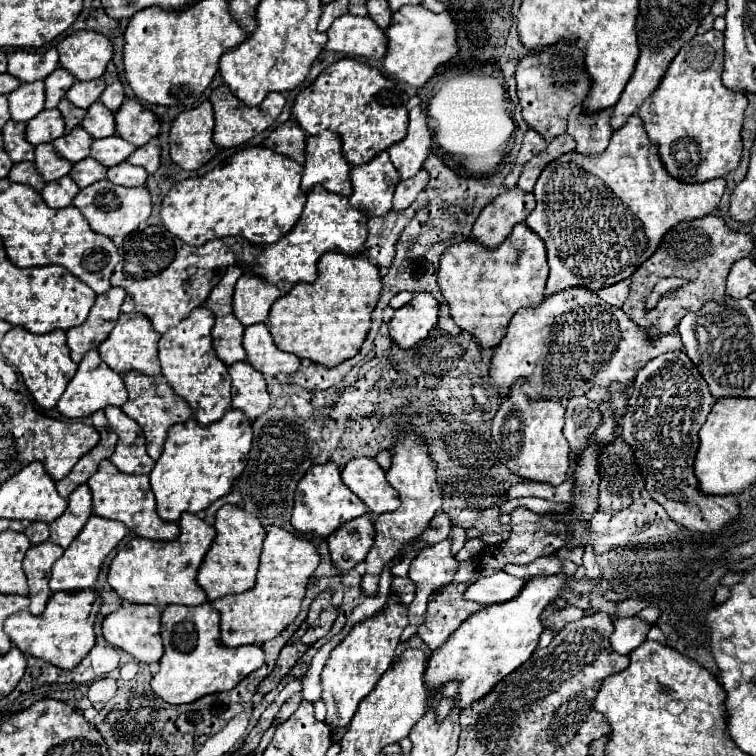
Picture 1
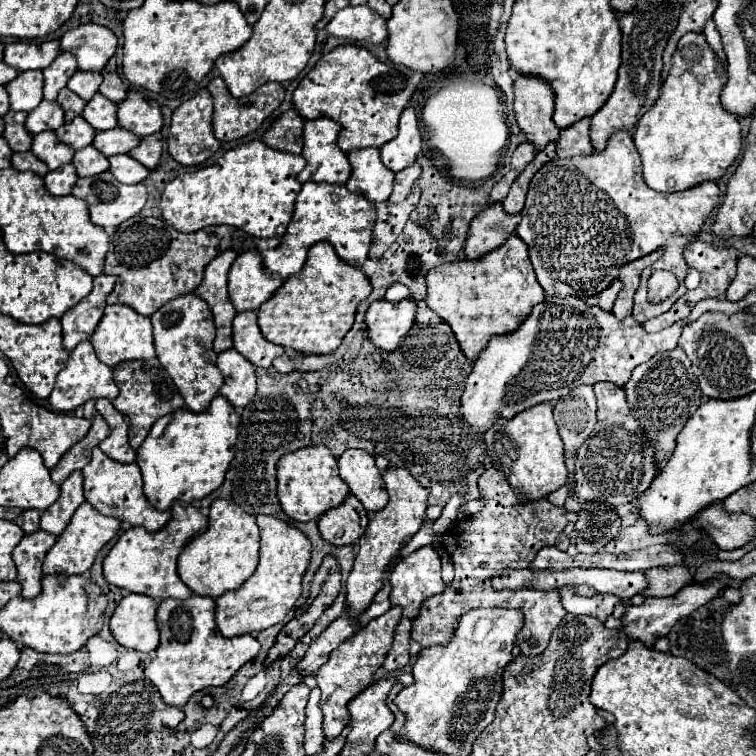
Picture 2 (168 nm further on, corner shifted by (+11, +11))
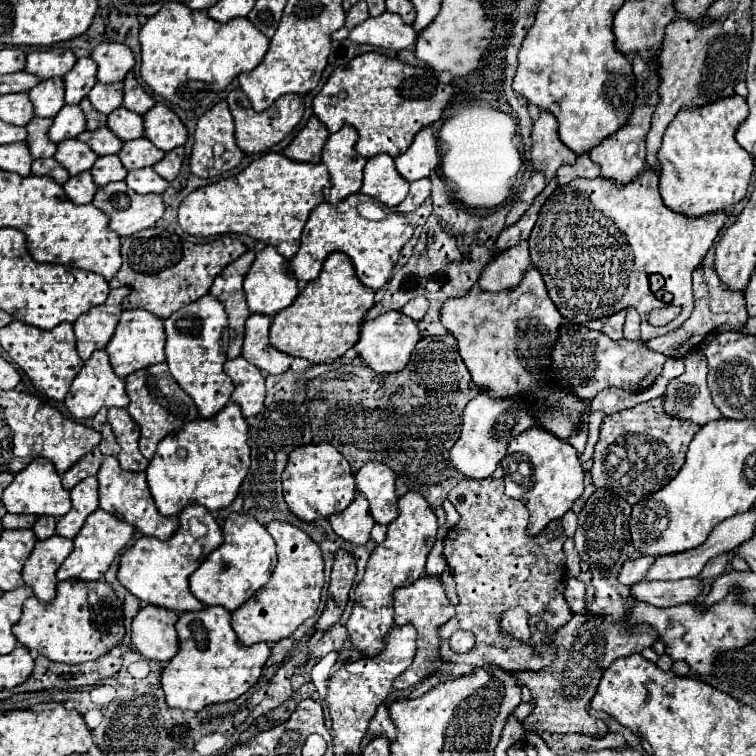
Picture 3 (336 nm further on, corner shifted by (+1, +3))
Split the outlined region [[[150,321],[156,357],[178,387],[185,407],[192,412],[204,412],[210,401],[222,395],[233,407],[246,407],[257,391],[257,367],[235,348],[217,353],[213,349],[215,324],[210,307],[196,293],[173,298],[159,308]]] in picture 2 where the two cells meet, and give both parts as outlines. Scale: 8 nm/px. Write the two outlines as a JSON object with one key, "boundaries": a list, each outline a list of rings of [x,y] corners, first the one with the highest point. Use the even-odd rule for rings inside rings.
{"boundaries":[[[[196,293],[184,294],[164,304],[150,316],[150,321],[156,357],[178,387],[185,407],[192,412],[204,412],[219,395],[224,380],[216,366],[217,352],[213,349],[216,328],[210,307]]],[[[235,348],[217,353],[216,366],[224,376],[219,395],[233,407],[246,407],[257,391],[257,367]]]]}

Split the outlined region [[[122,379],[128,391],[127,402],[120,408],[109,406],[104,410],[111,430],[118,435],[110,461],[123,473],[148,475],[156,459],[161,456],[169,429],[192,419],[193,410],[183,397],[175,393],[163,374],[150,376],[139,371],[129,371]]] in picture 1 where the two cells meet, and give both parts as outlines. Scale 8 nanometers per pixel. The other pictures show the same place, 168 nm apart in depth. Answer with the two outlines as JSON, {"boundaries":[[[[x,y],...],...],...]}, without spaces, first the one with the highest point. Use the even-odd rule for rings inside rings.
{"boundaries":[[[[129,371],[122,376],[125,388],[128,391],[127,402],[120,407],[125,415],[136,421],[142,429],[146,441],[147,455],[151,459],[159,459],[161,456],[167,432],[175,424],[184,423],[193,418],[193,410],[189,404],[175,393],[171,384],[167,383],[167,378],[163,374],[150,376],[139,371]]],[[[109,406],[104,412],[111,430],[118,435],[117,446],[110,457],[111,463],[123,473],[148,475],[156,460],[147,455],[141,427],[119,407]]]]}

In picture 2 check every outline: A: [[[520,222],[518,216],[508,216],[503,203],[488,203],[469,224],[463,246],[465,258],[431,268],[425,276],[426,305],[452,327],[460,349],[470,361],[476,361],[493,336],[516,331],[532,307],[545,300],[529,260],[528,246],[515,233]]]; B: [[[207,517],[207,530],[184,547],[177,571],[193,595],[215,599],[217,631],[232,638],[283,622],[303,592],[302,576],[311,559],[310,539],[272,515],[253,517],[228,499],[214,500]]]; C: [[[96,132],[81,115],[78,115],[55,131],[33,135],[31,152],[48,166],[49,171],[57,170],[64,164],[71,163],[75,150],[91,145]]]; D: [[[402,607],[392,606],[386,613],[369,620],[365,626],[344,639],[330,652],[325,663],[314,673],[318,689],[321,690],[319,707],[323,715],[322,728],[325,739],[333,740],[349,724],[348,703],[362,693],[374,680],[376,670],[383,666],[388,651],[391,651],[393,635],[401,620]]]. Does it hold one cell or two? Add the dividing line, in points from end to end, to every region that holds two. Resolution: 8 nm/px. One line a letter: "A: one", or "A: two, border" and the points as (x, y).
A: two, border (514, 233), (500, 245), (482, 255), (474, 258), (465, 258)
B: two, border (255, 517), (258, 526), (257, 564), (238, 587), (225, 591), (215, 599)
C: two, border (55, 131), (55, 135), (74, 150)
D: one

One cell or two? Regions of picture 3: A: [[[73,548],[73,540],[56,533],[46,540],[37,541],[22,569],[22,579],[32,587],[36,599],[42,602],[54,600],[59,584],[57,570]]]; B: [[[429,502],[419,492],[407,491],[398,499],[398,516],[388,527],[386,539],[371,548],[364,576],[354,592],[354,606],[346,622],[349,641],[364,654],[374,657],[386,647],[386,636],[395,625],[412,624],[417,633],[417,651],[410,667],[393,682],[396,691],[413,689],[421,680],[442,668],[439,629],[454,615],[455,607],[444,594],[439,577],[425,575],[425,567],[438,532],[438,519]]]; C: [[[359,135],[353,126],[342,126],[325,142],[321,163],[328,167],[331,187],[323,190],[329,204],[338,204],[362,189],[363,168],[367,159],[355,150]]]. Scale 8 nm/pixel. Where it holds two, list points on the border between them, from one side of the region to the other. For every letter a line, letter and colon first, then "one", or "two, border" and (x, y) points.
A: one
B: two, border (424, 575), (411, 583), (398, 587), (393, 592), (392, 620), (394, 625)
C: one

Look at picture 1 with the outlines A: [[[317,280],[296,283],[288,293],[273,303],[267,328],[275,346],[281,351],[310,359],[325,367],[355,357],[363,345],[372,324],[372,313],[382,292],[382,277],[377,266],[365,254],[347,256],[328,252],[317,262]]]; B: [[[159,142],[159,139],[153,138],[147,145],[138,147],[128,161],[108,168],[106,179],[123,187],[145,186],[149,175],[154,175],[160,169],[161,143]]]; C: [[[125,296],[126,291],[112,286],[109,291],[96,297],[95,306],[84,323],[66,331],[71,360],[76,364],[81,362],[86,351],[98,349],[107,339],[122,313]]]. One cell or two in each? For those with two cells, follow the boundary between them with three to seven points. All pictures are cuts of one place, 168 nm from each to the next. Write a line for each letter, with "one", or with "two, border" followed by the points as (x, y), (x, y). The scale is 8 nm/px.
A: one
B: two, border (127, 161), (142, 166), (149, 174)
C: one

